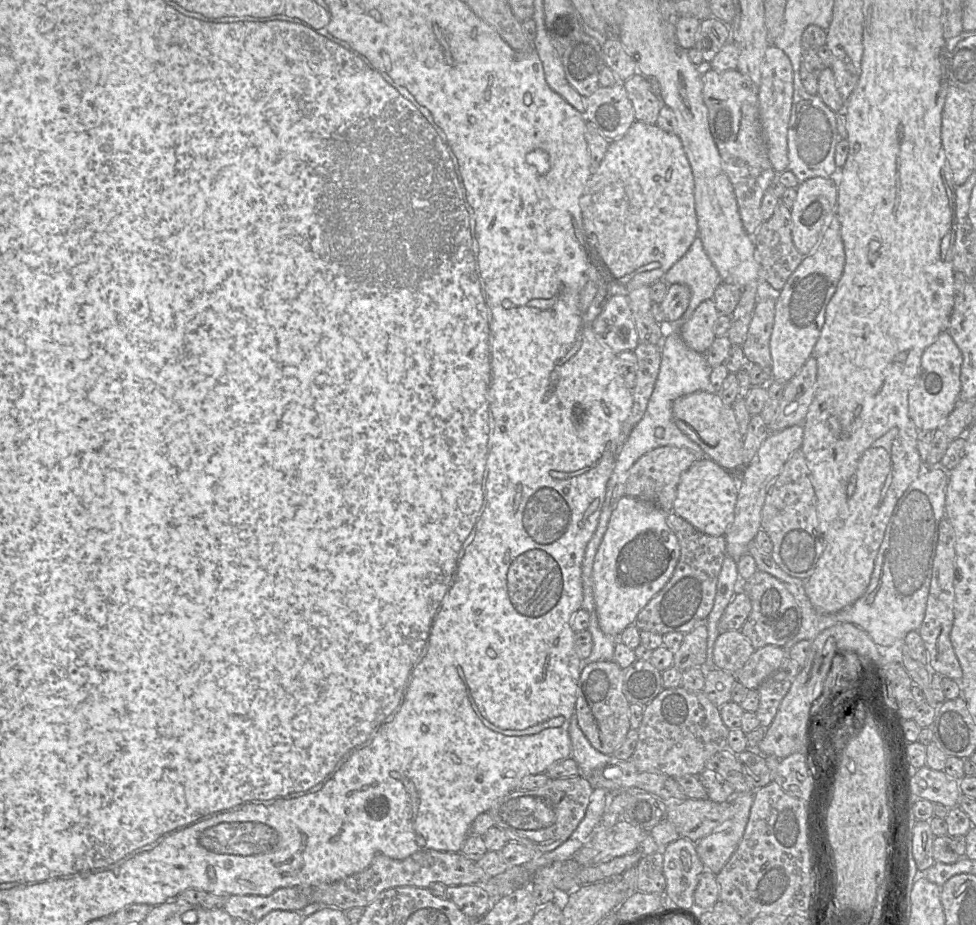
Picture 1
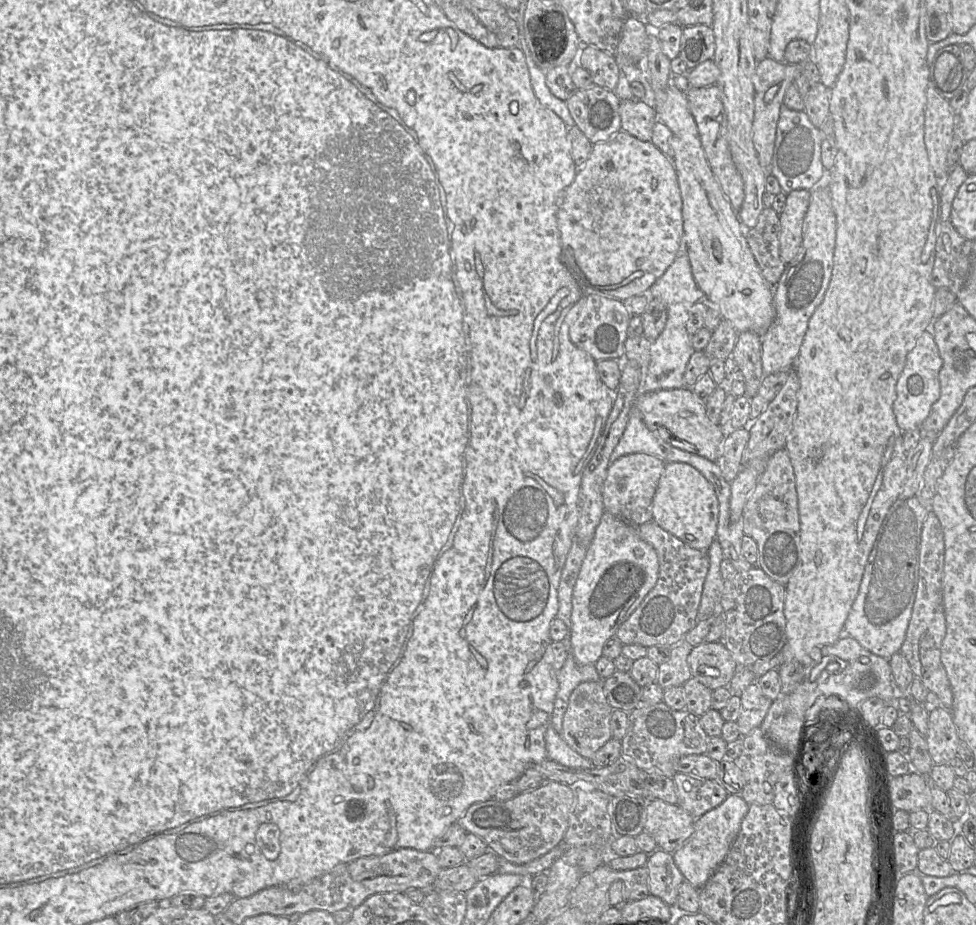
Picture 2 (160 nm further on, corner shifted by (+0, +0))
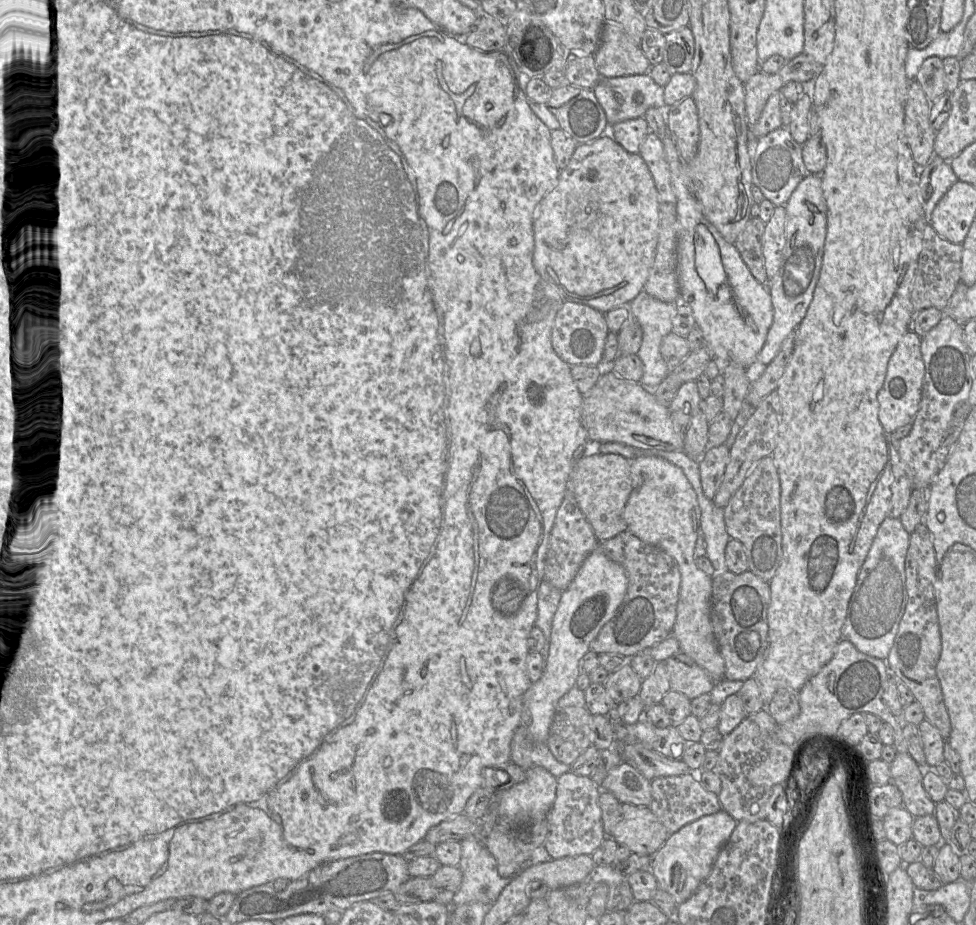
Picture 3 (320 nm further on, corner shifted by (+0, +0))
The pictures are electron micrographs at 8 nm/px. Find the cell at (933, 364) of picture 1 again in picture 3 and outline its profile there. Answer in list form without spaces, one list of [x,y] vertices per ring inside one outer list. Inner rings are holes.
[[[909,330],[898,342],[889,359],[885,380],[877,396],[879,421],[887,434],[895,432],[906,424],[912,424],[919,409],[925,373],[921,341],[919,335]]]

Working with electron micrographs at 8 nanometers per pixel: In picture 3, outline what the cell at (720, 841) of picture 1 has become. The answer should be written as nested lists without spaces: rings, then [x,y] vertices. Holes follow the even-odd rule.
[[[721,809],[670,834],[651,858],[650,870],[657,880],[658,888],[672,895],[678,904],[686,901],[710,875],[718,854],[728,842],[737,824],[730,814]]]

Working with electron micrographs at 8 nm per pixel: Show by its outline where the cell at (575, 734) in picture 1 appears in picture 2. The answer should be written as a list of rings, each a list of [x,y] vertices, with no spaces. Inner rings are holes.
[[[569,656],[556,674],[559,689],[556,694],[554,709],[550,718],[550,726],[558,733],[562,730],[564,713],[568,707],[573,690],[582,682],[600,679],[594,664],[580,665]]]

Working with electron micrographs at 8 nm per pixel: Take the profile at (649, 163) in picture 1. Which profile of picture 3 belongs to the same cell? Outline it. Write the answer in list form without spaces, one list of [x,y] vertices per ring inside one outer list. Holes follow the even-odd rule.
[[[609,133],[584,144],[579,144],[568,165],[560,171],[556,186],[549,191],[534,212],[534,250],[533,264],[537,272],[561,292],[564,301],[585,304],[606,314],[620,306],[629,306],[630,302],[643,290],[653,265],[659,233],[658,193],[651,173],[639,153],[630,153],[621,147]]]

